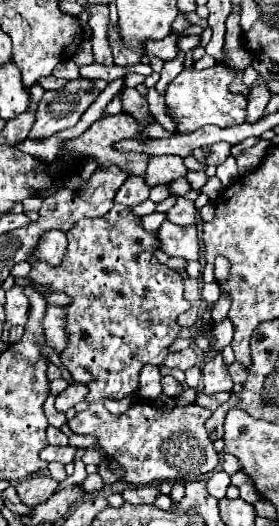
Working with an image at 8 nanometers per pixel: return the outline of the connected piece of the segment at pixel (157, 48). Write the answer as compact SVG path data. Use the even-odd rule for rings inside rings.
M172 32L172 34L168 34L168 36L162 38L162 40L146 42L144 48L146 48L148 52L160 56L162 60L172 60L172 58L176 56L176 52L178 52L178 48L176 48L176 40L178 40L178 36Z

